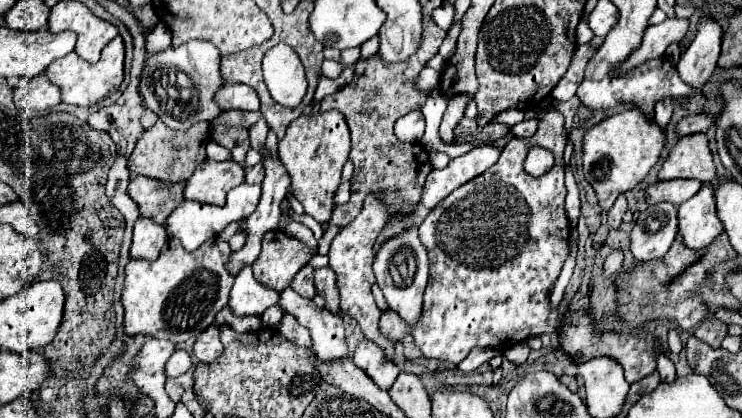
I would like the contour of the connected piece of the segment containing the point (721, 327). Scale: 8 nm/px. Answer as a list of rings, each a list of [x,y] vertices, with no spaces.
[[[710,315],[708,319],[702,321],[702,325],[694,331],[694,335],[702,341],[706,341],[712,347],[720,347],[722,339],[726,337],[726,323],[718,321],[714,315]]]

